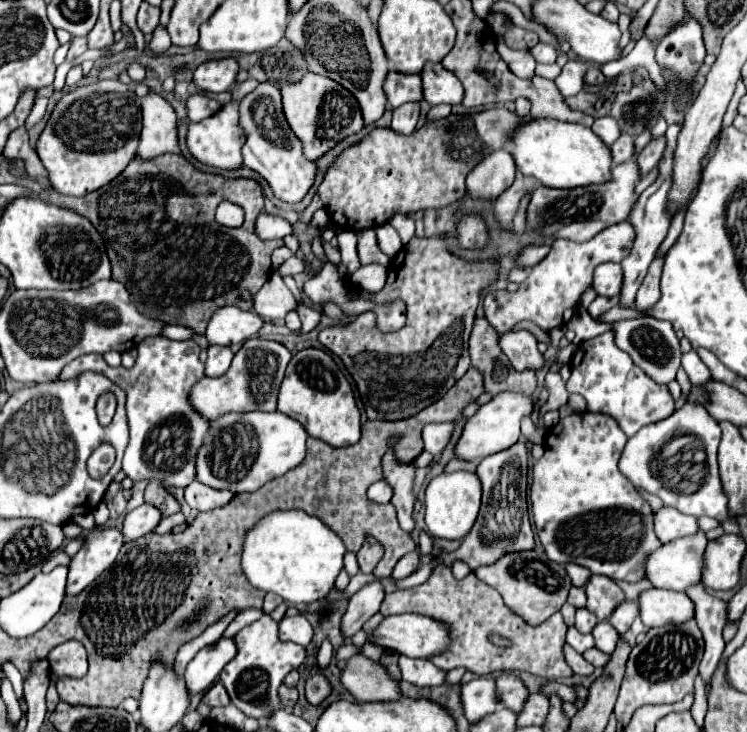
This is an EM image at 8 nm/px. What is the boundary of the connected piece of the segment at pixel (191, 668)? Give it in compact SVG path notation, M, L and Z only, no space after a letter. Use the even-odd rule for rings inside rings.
M221 638L215 644L201 648L185 670L185 682L189 692L205 692L235 654L235 638Z

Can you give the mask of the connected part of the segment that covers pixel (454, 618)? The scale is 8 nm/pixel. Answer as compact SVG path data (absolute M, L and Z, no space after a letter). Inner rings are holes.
M437 566L425 584L385 594L381 614L391 616L403 612L423 614L449 626L449 650L445 650L445 654L435 654L433 658L429 658L435 666L443 670L465 666L469 672L479 676L503 670L525 670L549 680L573 676L573 670L569 668L563 656L567 632L563 616L557 612L551 618L547 618L541 626L531 628L503 604L503 598L497 590L481 582L473 572L463 580L455 580L451 570L447 570L445 566ZM491 632L509 638L513 646L499 648L491 644L487 638Z

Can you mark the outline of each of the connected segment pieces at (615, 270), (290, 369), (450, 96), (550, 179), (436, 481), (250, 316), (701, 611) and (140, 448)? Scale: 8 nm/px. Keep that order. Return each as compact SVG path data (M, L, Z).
M607 262L595 268L593 290L599 296L619 296L621 284L623 284L623 270L619 264Z
M305 348L293 354L279 388L277 412L297 420L309 436L319 438L333 448L351 446L361 438L361 414L351 386L335 360L319 348Z
M427 62L421 72L421 78L423 78L423 98L429 102L429 106L437 104L457 106L463 102L461 82L441 64Z
M531 120L513 134L513 158L517 168L535 176L549 188L577 188L589 184L605 184L611 180L611 150L603 144L595 132L581 124L567 124L559 120Z
M459 470L435 476L425 492L425 524L429 534L433 538L443 538L443 540L463 538L471 530L479 514L479 506L481 506L481 482L477 480L477 474Z
M223 306L211 316L205 336L209 344L237 346L243 344L247 338L255 336L261 326L263 320L255 312L247 312L237 306Z
M693 584L685 594L695 604L695 620L703 632L705 638L705 656L699 666L699 674L703 678L703 684L707 684L717 668L717 662L721 660L721 654L725 650L723 642L723 628L725 628L725 602L711 596L703 584Z
M153 336L145 338L137 350L139 358L131 370L123 366L111 368L103 356L87 354L65 366L59 380L75 378L85 370L93 370L105 374L119 388L123 388L127 394L125 410L129 422L129 444L123 456L123 472L133 482L157 478L165 486L185 488L195 480L195 456L203 436L209 430L209 422L189 404L191 386L205 376L199 360L201 348L193 340L169 340L163 336Z

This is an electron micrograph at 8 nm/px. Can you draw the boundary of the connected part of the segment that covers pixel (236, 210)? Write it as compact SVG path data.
M221 202L217 208L217 222L227 228L241 226L243 222L243 210L231 202Z

